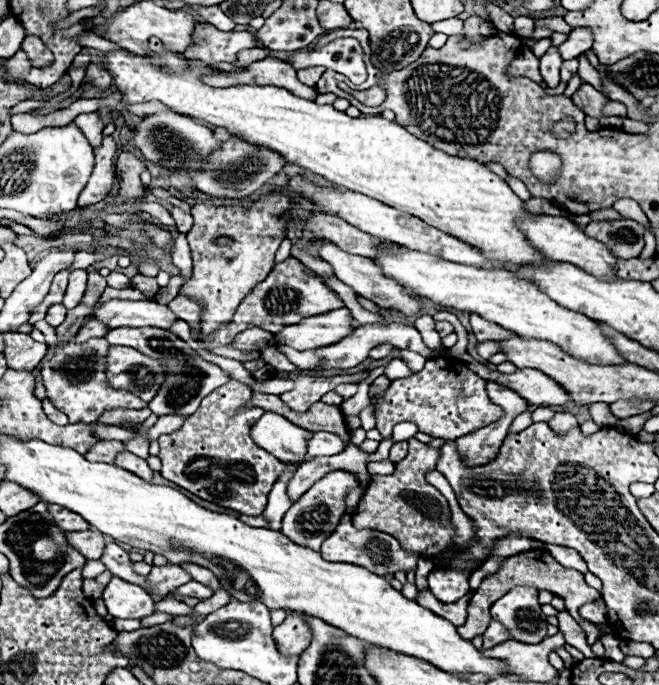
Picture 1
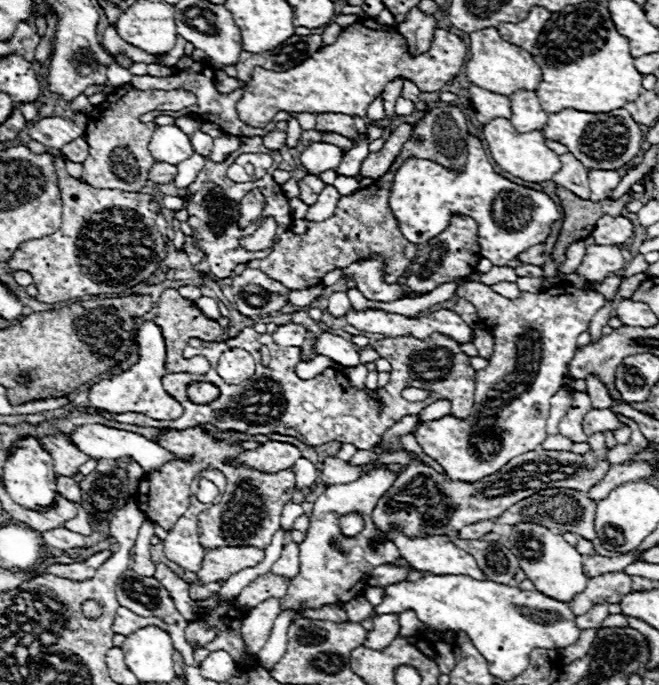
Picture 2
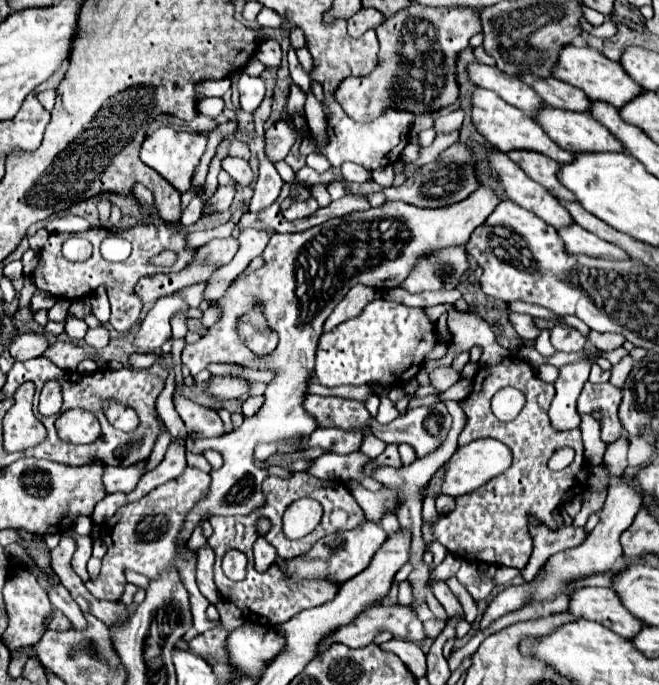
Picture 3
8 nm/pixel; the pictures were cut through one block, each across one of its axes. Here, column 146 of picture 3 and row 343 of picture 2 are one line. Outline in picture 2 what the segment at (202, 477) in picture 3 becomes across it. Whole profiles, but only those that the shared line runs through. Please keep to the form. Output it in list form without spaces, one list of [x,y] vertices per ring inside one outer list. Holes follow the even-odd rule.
[[[470,282],[470,284],[464,284],[464,286],[458,288],[456,296],[466,298],[466,300],[470,300],[472,304],[476,304],[480,322],[486,324],[488,330],[492,332],[492,336],[494,336],[494,352],[492,352],[492,358],[488,360],[488,366],[486,366],[484,370],[476,370],[474,406],[472,406],[470,416],[468,416],[466,420],[460,420],[460,418],[448,414],[448,416],[440,418],[440,420],[424,422],[424,424],[418,428],[418,432],[416,432],[416,440],[418,440],[418,444],[422,446],[422,450],[424,450],[430,458],[434,458],[434,460],[446,470],[446,474],[448,474],[452,480],[458,480],[458,482],[478,482],[478,480],[482,480],[482,478],[486,478],[486,476],[490,476],[490,474],[496,474],[496,472],[498,472],[508,460],[512,460],[514,456],[520,456],[520,454],[530,452],[530,450],[536,450],[536,448],[544,442],[544,438],[546,438],[546,420],[548,420],[548,410],[550,410],[550,398],[560,390],[560,386],[562,386],[562,382],[564,382],[564,364],[568,364],[568,360],[574,356],[574,352],[576,352],[576,348],[578,348],[576,340],[578,340],[580,332],[584,332],[584,330],[588,328],[592,316],[594,316],[594,314],[604,306],[604,302],[606,302],[606,298],[604,298],[600,292],[584,290],[584,288],[574,288],[572,284],[564,284],[564,292],[562,292],[562,294],[550,294],[550,292],[554,292],[554,288],[552,288],[552,290],[546,290],[546,292],[538,292],[538,294],[522,292],[516,300],[508,300],[508,298],[502,298],[500,294],[494,294],[488,286],[476,284],[476,282]]]

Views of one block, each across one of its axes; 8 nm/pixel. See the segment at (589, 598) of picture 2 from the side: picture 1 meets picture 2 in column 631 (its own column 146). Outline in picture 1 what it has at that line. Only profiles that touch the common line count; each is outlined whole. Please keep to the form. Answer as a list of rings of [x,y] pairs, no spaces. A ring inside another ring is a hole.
[[[166,564],[166,566],[152,566],[152,572],[146,576],[146,584],[154,590],[156,596],[168,596],[170,590],[190,582],[190,576],[182,572],[180,566]]]

